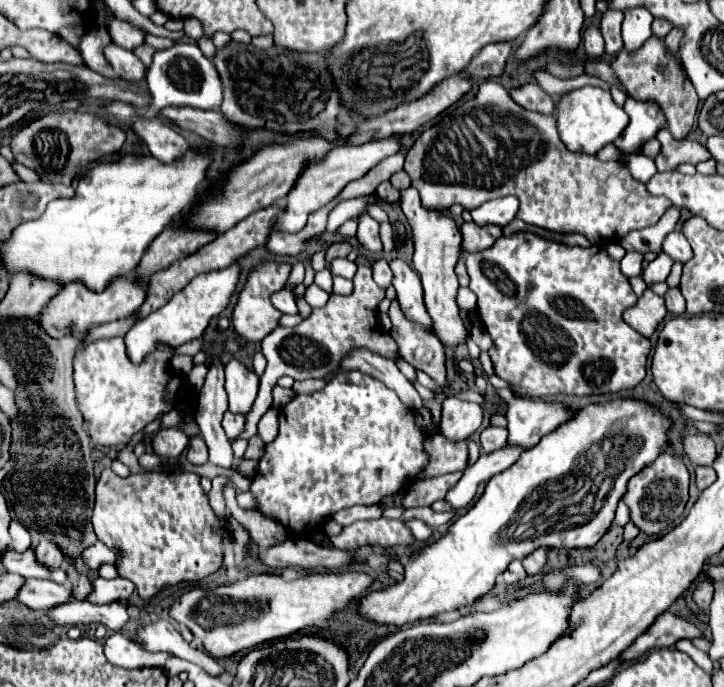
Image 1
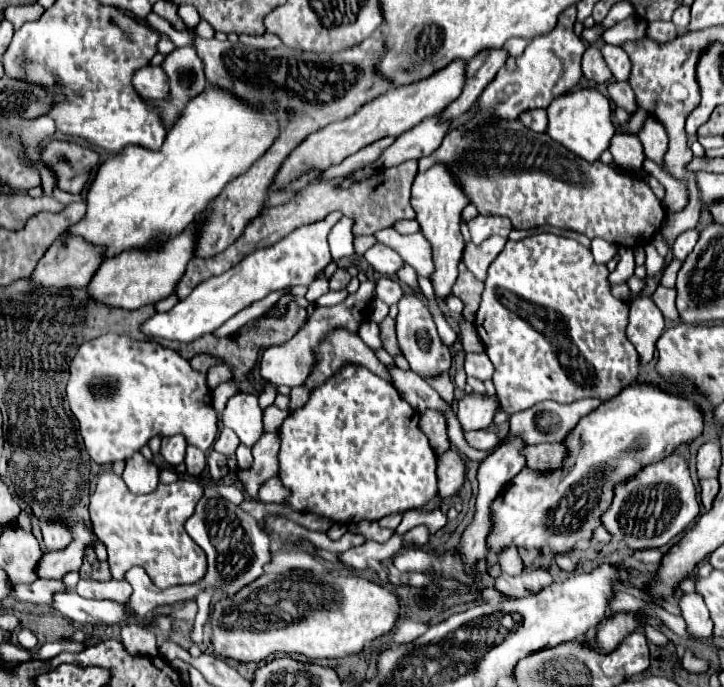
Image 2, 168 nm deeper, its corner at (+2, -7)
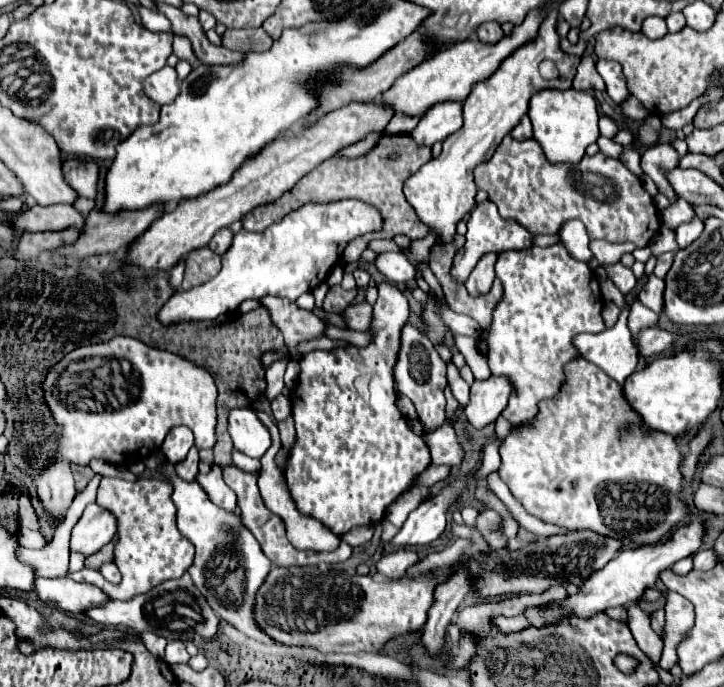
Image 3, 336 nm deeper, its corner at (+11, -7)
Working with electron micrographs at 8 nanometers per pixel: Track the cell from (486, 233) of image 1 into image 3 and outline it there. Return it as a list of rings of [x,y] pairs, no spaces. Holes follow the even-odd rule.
[[[487,253],[477,261],[475,269],[471,271],[471,275],[465,283],[469,293],[477,295],[477,293],[487,293],[491,289],[493,279],[495,279],[495,273],[493,273],[495,261],[497,261],[497,253]]]

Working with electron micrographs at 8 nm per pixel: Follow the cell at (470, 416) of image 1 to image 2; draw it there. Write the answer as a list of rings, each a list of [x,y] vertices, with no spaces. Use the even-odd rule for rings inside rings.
[[[464,395],[458,401],[458,421],[464,431],[486,429],[492,425],[494,415],[498,413],[498,397],[496,395]]]

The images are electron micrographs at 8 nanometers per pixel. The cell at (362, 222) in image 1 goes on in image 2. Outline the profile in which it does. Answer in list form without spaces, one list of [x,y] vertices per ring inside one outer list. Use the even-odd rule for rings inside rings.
[[[382,243],[374,245],[372,249],[368,249],[368,251],[364,253],[364,259],[366,259],[378,273],[388,275],[388,277],[394,277],[396,271],[404,267],[402,257],[400,257],[396,251],[392,251],[390,247],[382,245]]]

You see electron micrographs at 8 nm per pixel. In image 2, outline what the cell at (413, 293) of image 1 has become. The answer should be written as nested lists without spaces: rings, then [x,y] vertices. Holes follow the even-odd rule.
[[[414,293],[404,295],[404,299],[398,303],[398,309],[400,309],[398,319],[396,319],[398,345],[410,365],[410,371],[414,371],[422,379],[434,379],[434,377],[440,377],[442,373],[448,373],[450,365],[452,365],[452,355],[450,355],[450,349],[440,341],[436,323],[432,319],[424,299]]]

